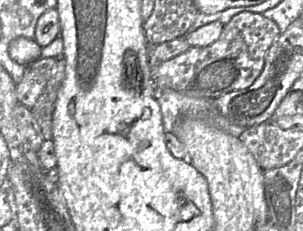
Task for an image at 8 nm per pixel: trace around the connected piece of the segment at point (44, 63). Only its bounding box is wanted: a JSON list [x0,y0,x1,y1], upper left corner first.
[16,57,57,109]

